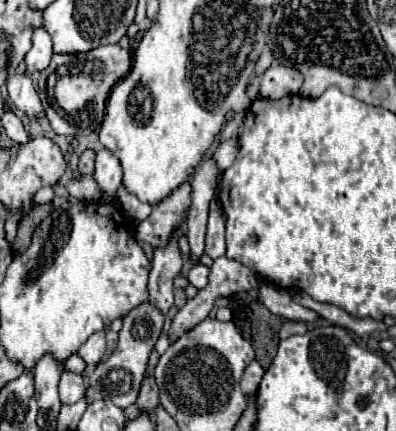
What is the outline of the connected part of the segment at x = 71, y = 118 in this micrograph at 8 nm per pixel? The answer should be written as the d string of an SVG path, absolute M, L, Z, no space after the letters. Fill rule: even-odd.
M106 44L98 46L84 54L54 54L50 66L44 72L84 72L76 76L60 76L56 80L54 98L46 100L46 92L42 92L42 98L46 104L54 108L56 114L46 114L50 118L50 124L58 134L70 134L70 136L88 136L90 132L96 132L98 126L104 120L106 100L110 96L112 86L122 80L132 68L132 56L128 48L120 48L120 44ZM94 72L94 74L88 74ZM64 110L64 112L58 112Z

